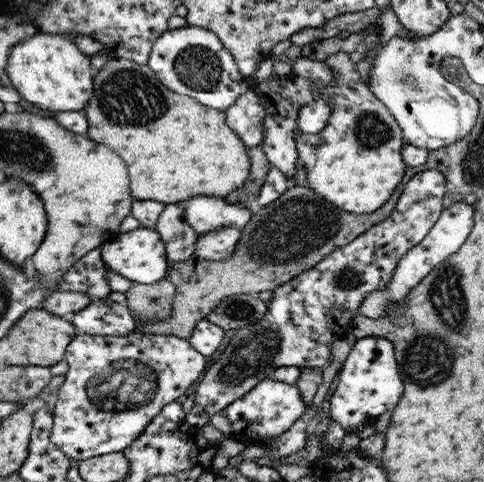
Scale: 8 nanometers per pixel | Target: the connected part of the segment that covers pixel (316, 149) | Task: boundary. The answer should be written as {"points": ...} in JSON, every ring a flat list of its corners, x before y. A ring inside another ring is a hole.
{"points":[[336,52,324,62,331,66,335,72,335,82,332,85,329,84,329,86,324,86,316,83,315,80,293,73,284,77,279,76,283,86,283,90,279,93,291,103,300,105,312,99,326,97,333,106,328,124,320,133,307,134,302,133,300,130,294,131,299,154,298,162,304,166,304,170,307,172,306,186,310,187,316,194,323,196,327,201,333,202,346,212,356,214,371,213,390,200,392,193,400,187,402,177,408,167,402,156,405,142,403,141,401,129,397,120,384,106,384,103,374,96,368,84,362,80,347,52]]}

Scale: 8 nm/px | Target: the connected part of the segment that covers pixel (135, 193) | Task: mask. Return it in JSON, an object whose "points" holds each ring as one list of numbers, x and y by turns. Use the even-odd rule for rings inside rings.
{"points":[[111,58,93,77,93,88,96,98,83,108,89,122,86,136,110,146,122,156,128,166,131,195,135,200,155,200,167,205,193,196,225,197,247,179,250,170,248,148,226,124,225,111,204,106,185,94,174,94,157,80,147,64,141,65,127,58],[114,94,118,94,120,100,114,100]]}

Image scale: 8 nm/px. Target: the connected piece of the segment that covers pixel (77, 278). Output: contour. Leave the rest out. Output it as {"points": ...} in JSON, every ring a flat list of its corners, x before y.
{"points":[[95,248,76,260,63,274,63,279,57,284,55,290,81,292,94,300,108,298,112,289,101,250]]}

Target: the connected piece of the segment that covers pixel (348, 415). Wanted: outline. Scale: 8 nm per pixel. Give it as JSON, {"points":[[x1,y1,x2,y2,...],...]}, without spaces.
{"points":[[381,337,358,339,339,370,335,389,330,398,331,418,348,432,357,432,362,423,372,425,380,414,393,410,404,394,404,382,398,372,393,344]]}

